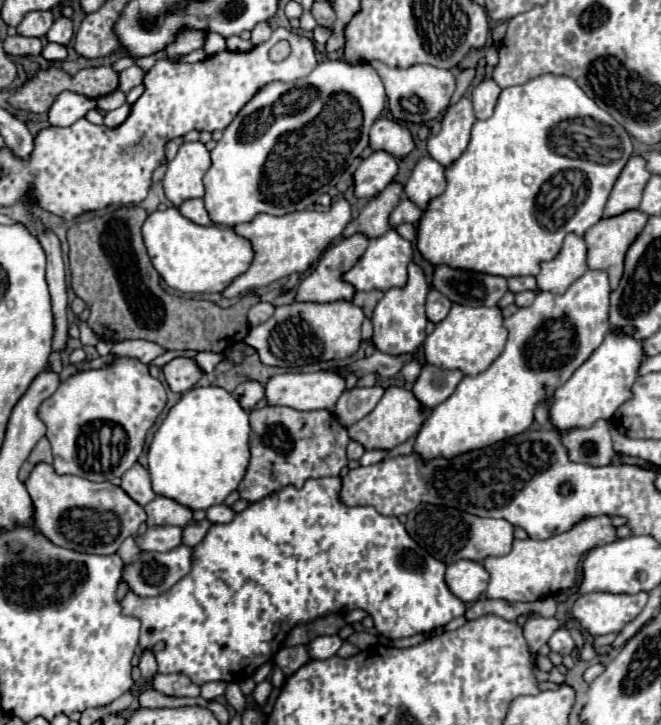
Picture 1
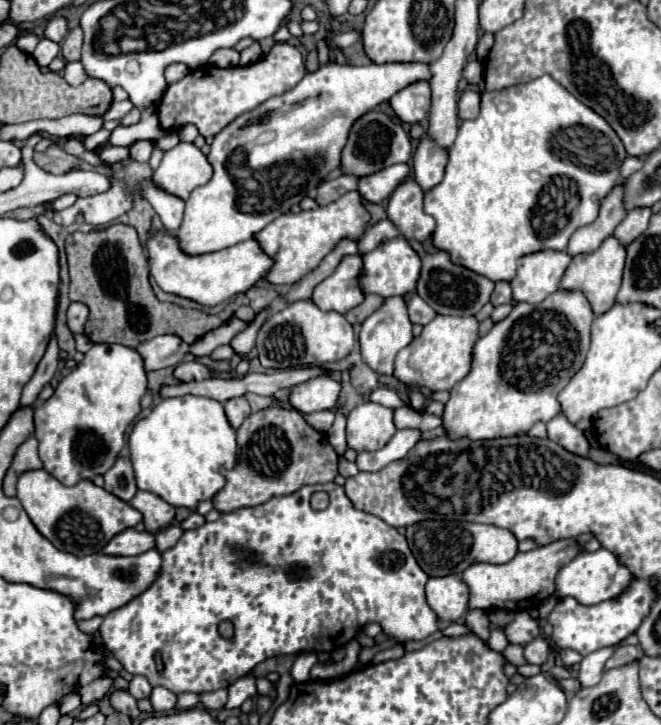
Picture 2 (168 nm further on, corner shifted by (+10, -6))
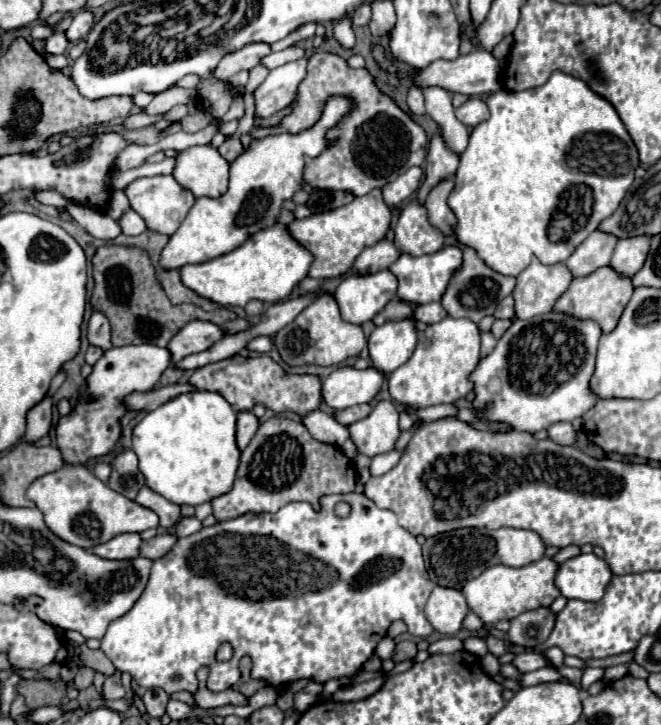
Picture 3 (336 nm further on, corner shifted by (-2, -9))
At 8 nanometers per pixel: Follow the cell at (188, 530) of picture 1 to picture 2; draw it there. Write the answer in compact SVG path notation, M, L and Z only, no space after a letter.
M168 526L168 528L164 528L162 532L156 534L156 550L166 552L168 548L172 548L180 540L182 534L184 534L184 530L180 526Z

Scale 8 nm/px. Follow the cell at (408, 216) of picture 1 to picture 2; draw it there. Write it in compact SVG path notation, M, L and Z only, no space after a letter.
M384 218L384 220L376 222L374 226L370 226L370 228L364 232L362 240L358 242L360 254L370 252L372 248L376 248L378 244L382 244L384 240L392 240L392 238L396 238L398 234L400 234L400 232L398 232L398 228L396 228L388 218Z

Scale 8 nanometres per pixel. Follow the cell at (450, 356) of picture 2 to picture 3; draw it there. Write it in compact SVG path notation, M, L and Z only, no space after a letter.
M446 317L418 333L414 355L388 377L392 399L410 409L426 409L440 403L456 403L472 391L470 373L480 361L480 331L470 319Z

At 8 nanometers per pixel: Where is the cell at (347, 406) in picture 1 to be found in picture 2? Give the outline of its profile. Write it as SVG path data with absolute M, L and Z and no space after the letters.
M376 388L370 394L370 400L378 402L382 406L388 406L388 408L400 408L400 406L404 406L404 402L398 398L398 394L394 390L388 390L388 388Z

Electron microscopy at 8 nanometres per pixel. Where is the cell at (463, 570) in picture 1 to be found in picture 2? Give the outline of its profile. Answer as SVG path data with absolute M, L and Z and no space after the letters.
M456 574L430 578L426 600L442 622L456 622L468 610L468 584Z

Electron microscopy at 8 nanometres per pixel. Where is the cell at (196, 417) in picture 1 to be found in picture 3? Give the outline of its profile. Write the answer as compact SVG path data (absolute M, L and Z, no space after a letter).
M190 391L182 393L158 409L144 415L140 423L132 429L132 449L138 455L140 461L140 473L146 477L146 485L164 495L166 499L172 499L176 505L200 505L206 501L212 501L218 495L224 495L232 489L240 449L236 447L236 411L232 405L216 391Z

